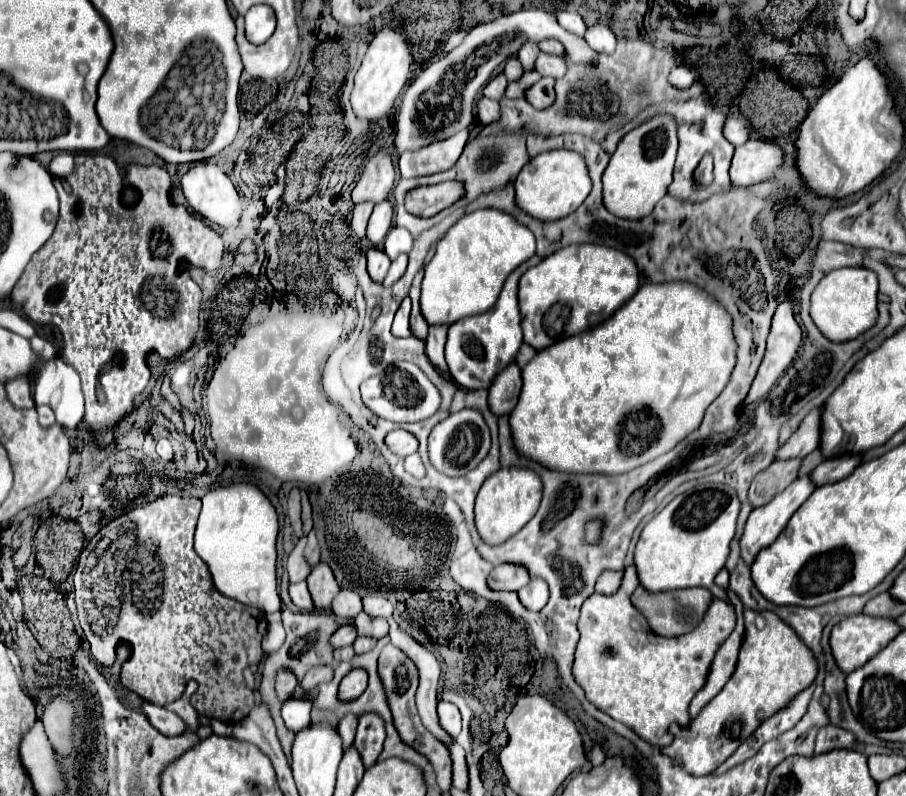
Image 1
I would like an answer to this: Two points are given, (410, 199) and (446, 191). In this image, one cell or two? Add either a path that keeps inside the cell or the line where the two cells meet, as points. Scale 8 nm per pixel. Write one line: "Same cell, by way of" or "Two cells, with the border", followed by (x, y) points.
Same cell, by way of (419, 194)

